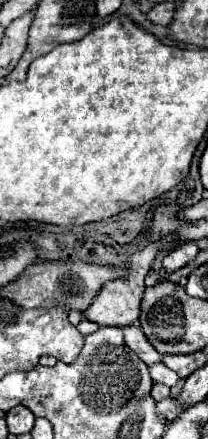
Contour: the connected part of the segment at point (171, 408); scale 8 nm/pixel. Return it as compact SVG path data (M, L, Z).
M166 398L166 400L162 400L162 402L158 402L156 404L156 414L158 416L162 416L162 418L166 418L168 422L172 422L174 418L176 418L176 414L178 414L178 398Z

